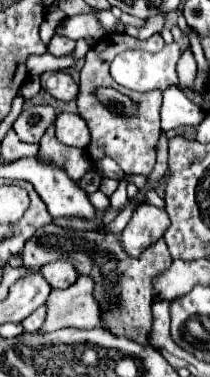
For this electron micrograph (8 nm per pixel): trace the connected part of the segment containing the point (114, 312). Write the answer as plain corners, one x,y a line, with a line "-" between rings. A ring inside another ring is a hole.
55,224
43,226
23,248
23,264
29,268
45,266
49,262
67,260
81,274
95,280
95,298
103,312
103,326
115,334
131,338
149,346
151,330
151,306
153,306
153,278
171,266
171,254
163,238
149,246
139,258
129,256
115,234
103,234
99,230
81,232
73,228
59,228

